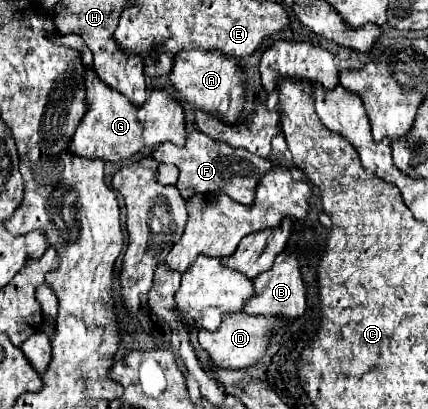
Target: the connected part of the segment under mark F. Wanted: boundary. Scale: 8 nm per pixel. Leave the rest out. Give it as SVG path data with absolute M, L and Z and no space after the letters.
M193 131L185 145L173 145L173 143L163 143L151 153L153 161L157 163L173 163L179 169L179 181L177 189L183 195L183 199L191 199L195 193L207 195L207 193L225 193L231 199L251 205L255 199L255 187L259 179L271 169L271 161L263 159L259 155L253 155L245 149L235 149L227 143L213 141L205 137L201 131Z

